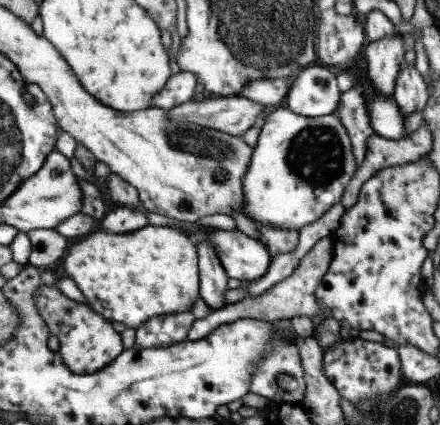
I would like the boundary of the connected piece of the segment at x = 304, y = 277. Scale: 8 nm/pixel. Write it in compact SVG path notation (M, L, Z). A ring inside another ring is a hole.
M323 237L319 243L313 245L313 249L303 257L301 263L295 268L293 275L283 279L271 287L266 293L260 297L246 297L245 299L233 302L221 309L210 310L210 313L203 318L199 318L193 324L191 331L189 331L188 339L197 341L207 337L213 333L220 325L231 323L232 321L241 318L265 318L269 321L277 321L280 319L290 319L295 315L307 315L309 318L317 314L321 320L325 319L321 307L317 305L315 293L317 293L318 283L321 278L328 272L332 254L333 254L332 237Z

